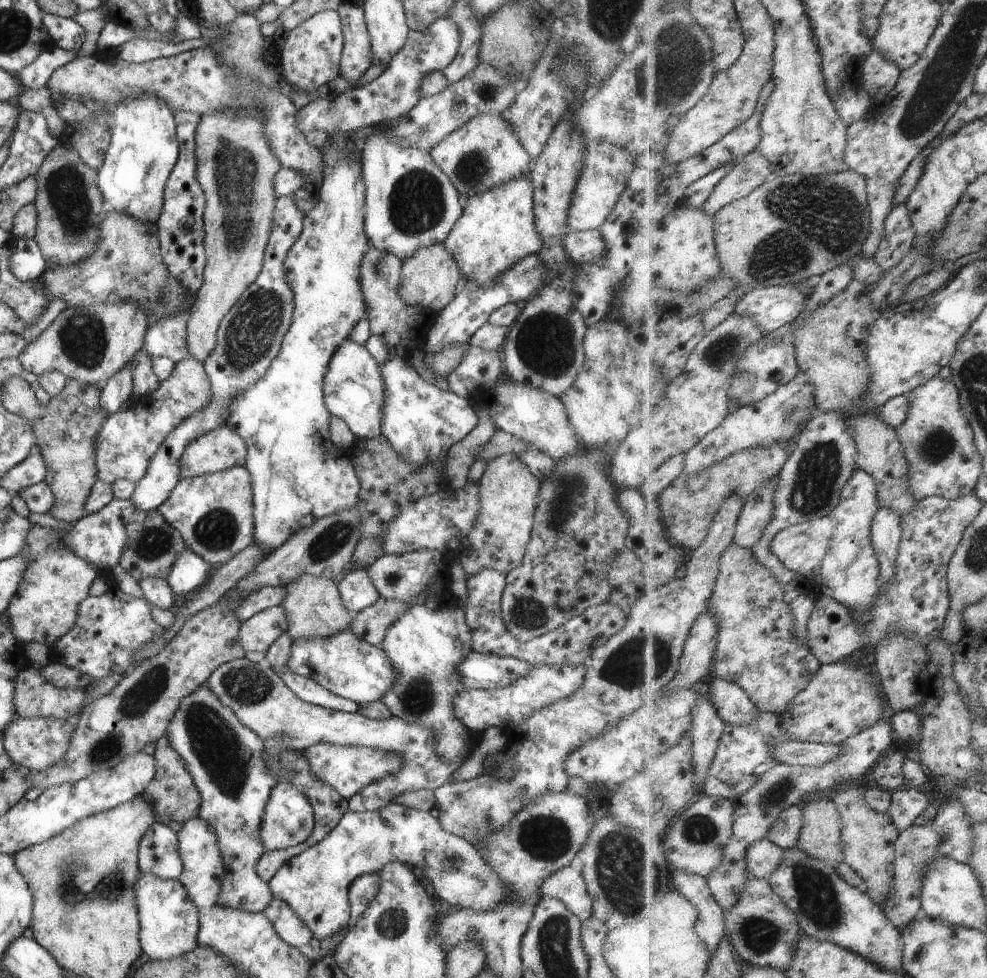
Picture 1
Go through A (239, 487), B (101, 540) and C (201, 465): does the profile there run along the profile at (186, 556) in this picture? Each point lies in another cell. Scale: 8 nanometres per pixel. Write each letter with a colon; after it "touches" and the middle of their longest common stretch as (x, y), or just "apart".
A: touches (198, 556)
B: apart
C: apart

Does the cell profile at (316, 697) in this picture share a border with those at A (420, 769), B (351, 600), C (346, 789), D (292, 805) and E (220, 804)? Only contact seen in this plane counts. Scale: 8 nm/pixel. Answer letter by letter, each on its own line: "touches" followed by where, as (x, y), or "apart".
A: touches (306, 701)
B: apart
C: apart
D: apart
E: apart

